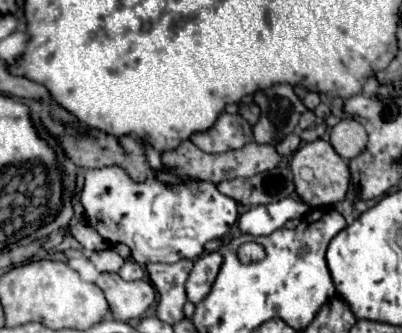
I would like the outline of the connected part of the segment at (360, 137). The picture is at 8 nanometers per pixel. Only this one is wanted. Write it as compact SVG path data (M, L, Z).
M354 118L340 120L330 132L330 144L344 160L358 156L366 148L366 142L368 142L368 134L364 126Z

